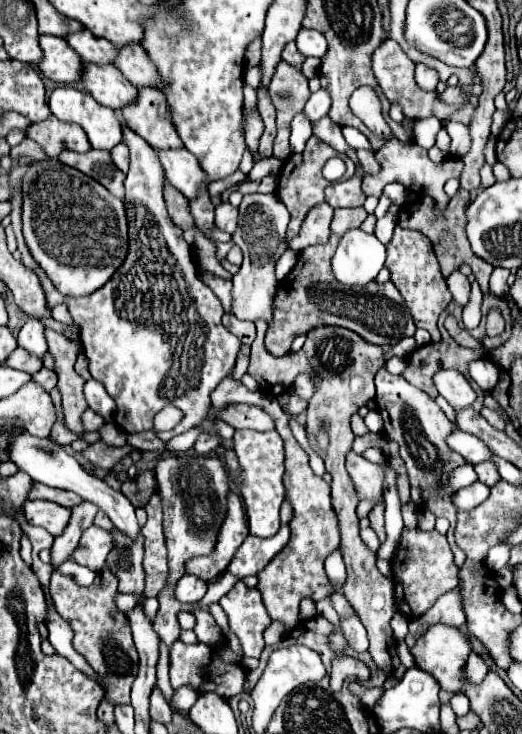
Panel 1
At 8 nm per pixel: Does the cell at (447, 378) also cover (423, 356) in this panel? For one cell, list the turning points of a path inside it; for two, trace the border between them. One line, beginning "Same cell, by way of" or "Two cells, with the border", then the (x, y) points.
Two cells, with the border (437, 394), (433, 376), (442, 369), (455, 369), (466, 376), (477, 395), (472, 406)

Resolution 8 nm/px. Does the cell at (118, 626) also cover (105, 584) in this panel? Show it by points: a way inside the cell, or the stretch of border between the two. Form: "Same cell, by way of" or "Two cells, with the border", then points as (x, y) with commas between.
Same cell, by way of (115, 614)

